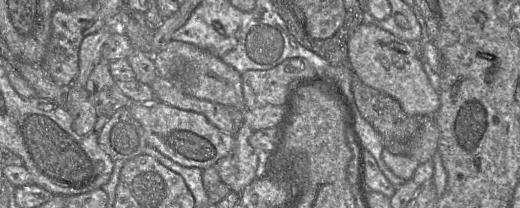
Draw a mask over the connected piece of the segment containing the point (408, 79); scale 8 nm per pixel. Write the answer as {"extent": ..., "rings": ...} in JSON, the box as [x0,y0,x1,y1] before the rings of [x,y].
{"extent":[348,21,440,116],"rings":[[[364,21],[348,41],[348,65],[362,82],[394,98],[410,116],[435,116],[440,108],[440,95],[432,87],[423,69],[416,48],[377,26],[374,21]]]}

